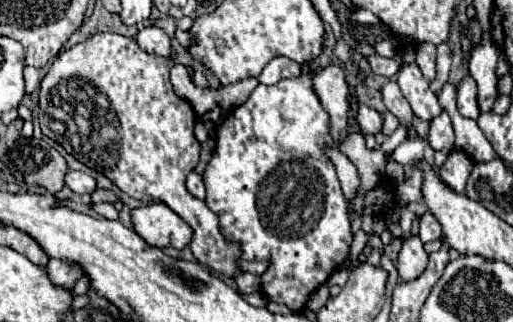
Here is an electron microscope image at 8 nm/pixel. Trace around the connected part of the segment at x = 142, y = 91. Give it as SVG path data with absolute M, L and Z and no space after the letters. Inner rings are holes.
M99 33L91 39L71 47L53 63L51 71L41 81L41 99L39 99L39 123L45 137L59 143L69 155L77 161L103 173L111 179L123 193L139 201L161 201L169 205L185 223L193 229L191 251L195 261L213 269L219 275L235 279L241 275L239 259L243 249L235 245L235 241L227 241L221 235L217 215L205 205L205 201L195 199L185 189L185 177L197 167L199 163L199 141L195 139L193 127L197 123L197 113L191 103L179 95L175 95L173 85L169 81L171 61L163 57L149 55L141 51L135 39L115 35L115 33Z

